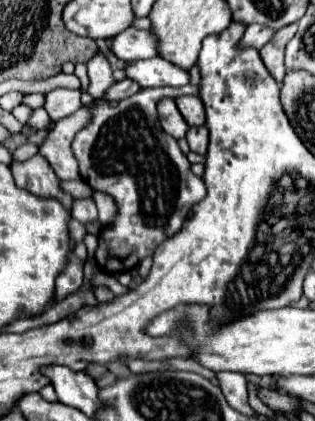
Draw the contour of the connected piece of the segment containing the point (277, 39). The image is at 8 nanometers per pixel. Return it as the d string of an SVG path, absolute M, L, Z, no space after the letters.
M290 24L282 30L278 30L272 40L260 50L260 58L264 62L264 66L268 68L268 72L272 74L272 78L276 78L278 82L282 82L286 68L284 68L284 48L288 44L288 40L296 34L298 24Z

